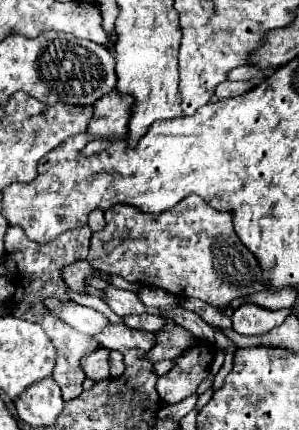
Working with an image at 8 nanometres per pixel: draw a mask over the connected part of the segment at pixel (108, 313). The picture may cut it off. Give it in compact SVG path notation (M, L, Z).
M71 289L68 291L69 298L80 305L91 307L103 314L111 323L123 323L123 319L117 316L108 305L99 297L81 295Z

